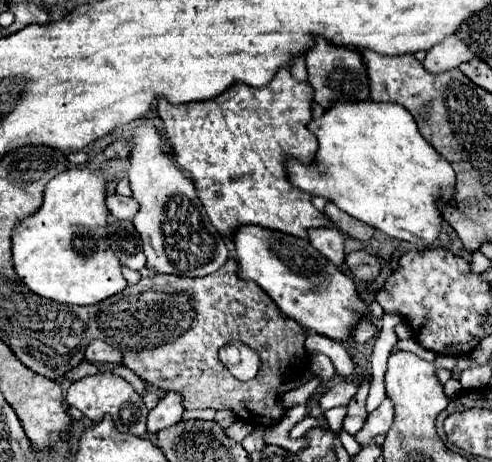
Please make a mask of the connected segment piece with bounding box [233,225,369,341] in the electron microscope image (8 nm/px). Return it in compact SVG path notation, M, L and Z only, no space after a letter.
M247 225L233 235L233 243L239 257L239 275L259 283L283 315L297 321L301 327L335 341L347 341L361 317L369 313L369 307L357 293L357 285L313 249L309 241Z

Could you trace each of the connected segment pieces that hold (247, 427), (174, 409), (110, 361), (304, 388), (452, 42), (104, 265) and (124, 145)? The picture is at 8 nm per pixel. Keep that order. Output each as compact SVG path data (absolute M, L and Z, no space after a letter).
M237 419L235 423L225 429L225 433L229 438L241 442L253 429L252 423Z
M167 393L165 399L161 399L159 405L149 411L147 433L159 433L161 429L173 427L181 419L181 413L183 413L183 405L179 395Z
M91 341L85 351L85 359L89 363L97 363L97 365L119 365L121 353L113 347L109 347L105 341Z
M313 377L310 381L301 385L299 388L282 394L281 402L286 410L297 405L306 404L318 386L319 378Z
M451 35L449 39L443 39L433 49L427 51L423 67L429 73L437 75L437 73L445 73L445 71L459 67L461 63L469 61L471 57L473 55L471 55L469 47L461 39L457 39L457 35Z
M69 167L45 187L41 209L13 231L13 265L37 295L67 303L93 305L127 287L121 263L107 245L107 177L87 167Z
M113 141L105 149L107 159L123 159L123 157L129 157L129 153L131 153L131 145L127 141Z

